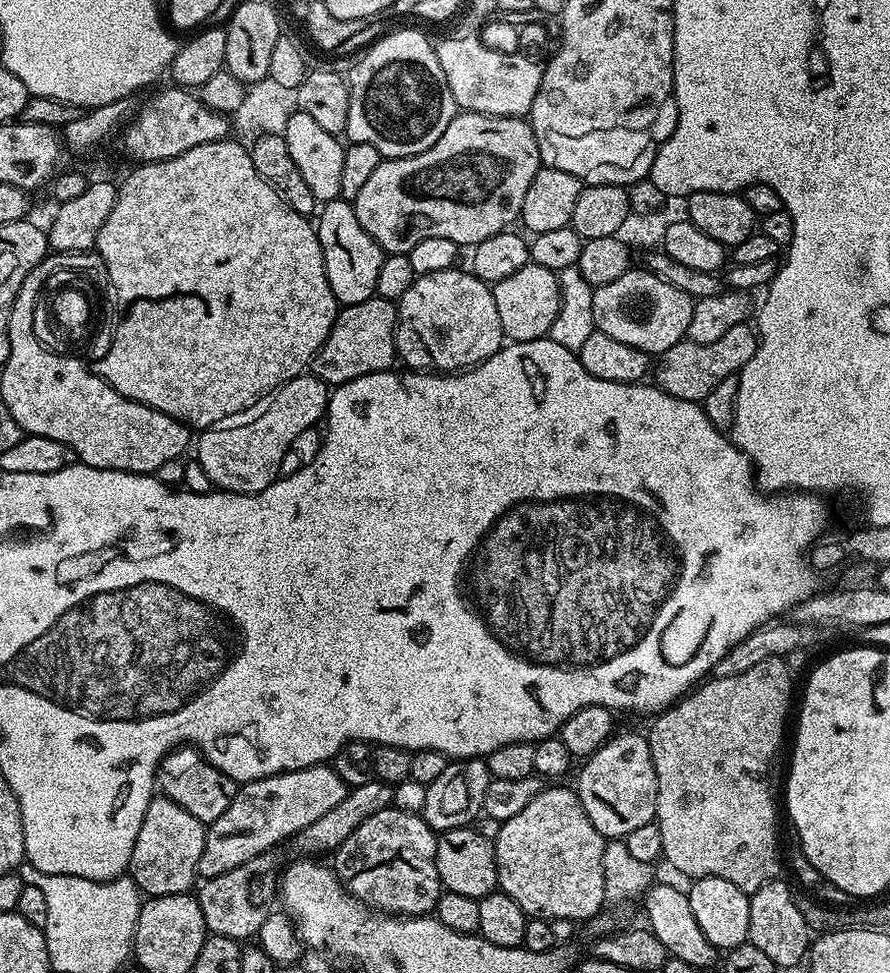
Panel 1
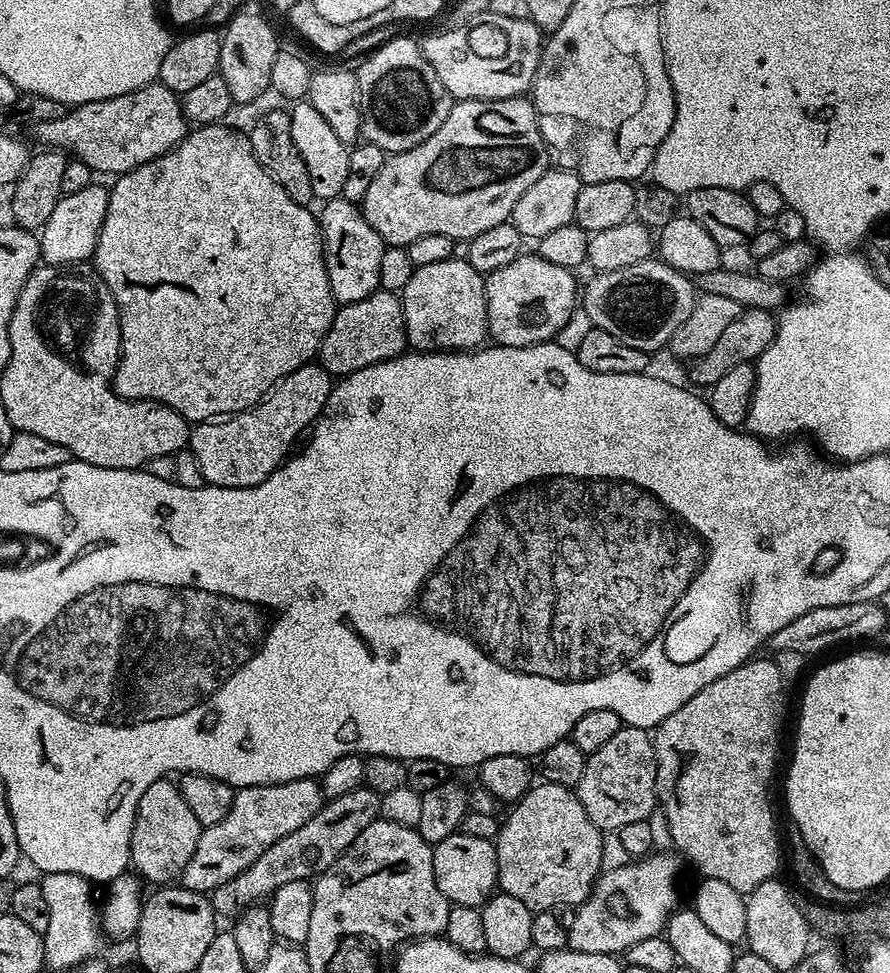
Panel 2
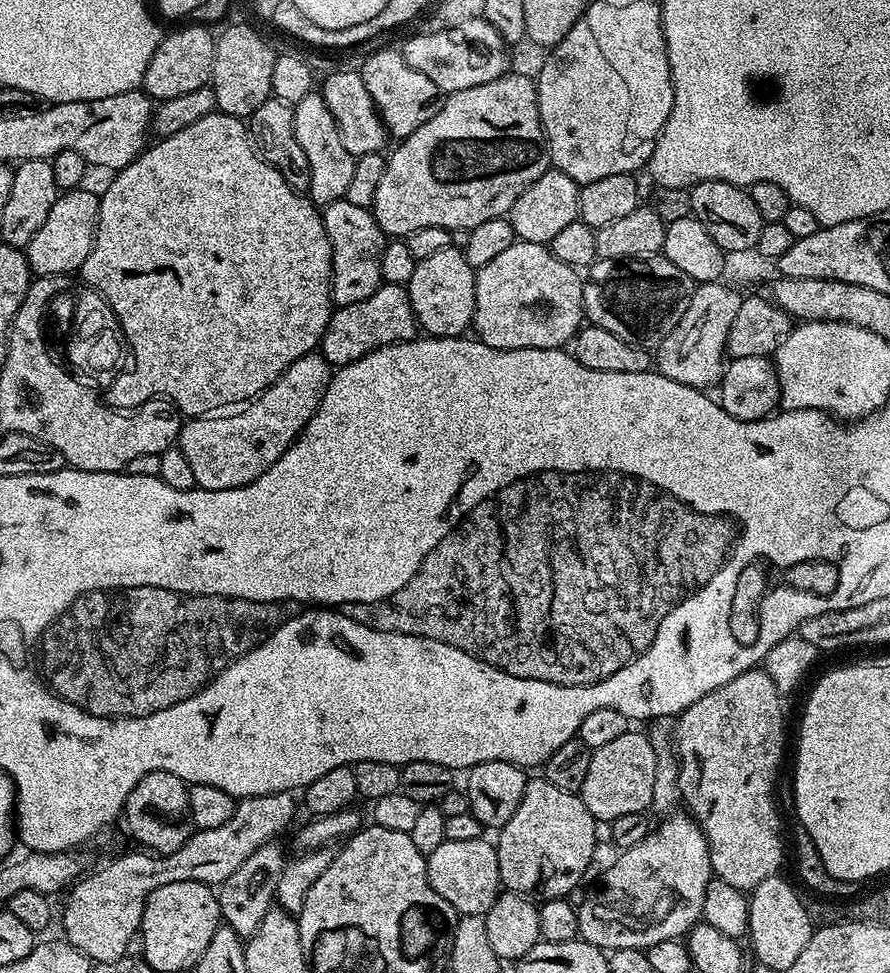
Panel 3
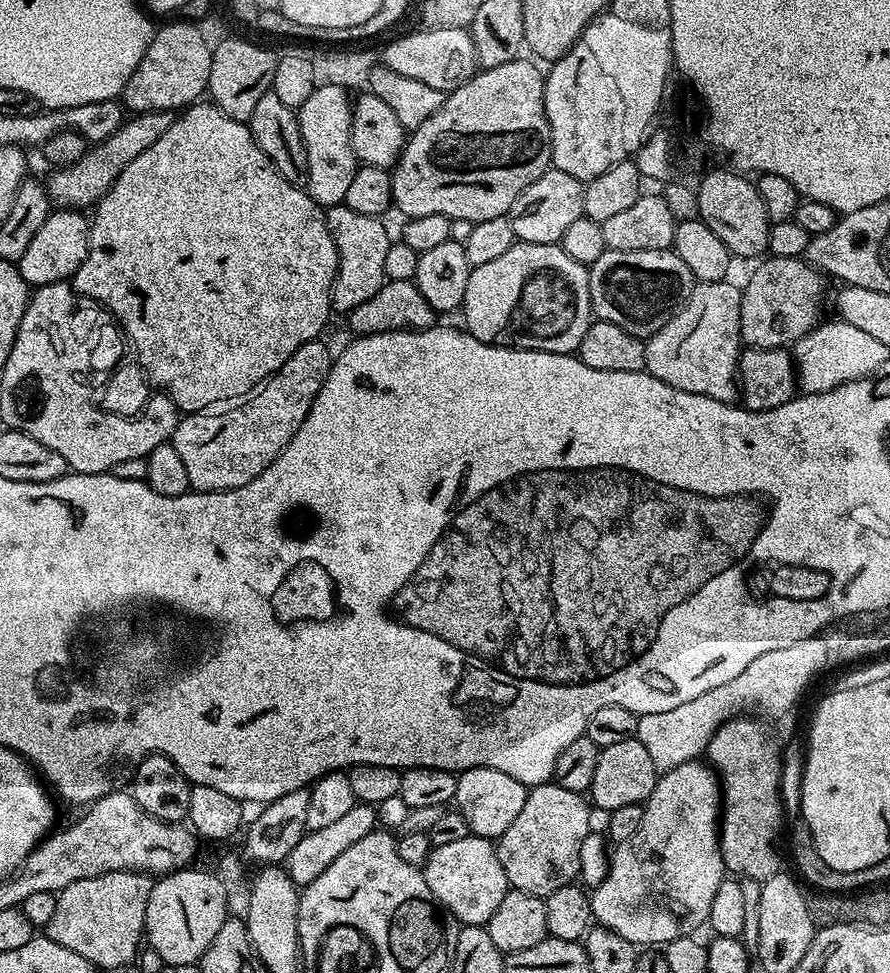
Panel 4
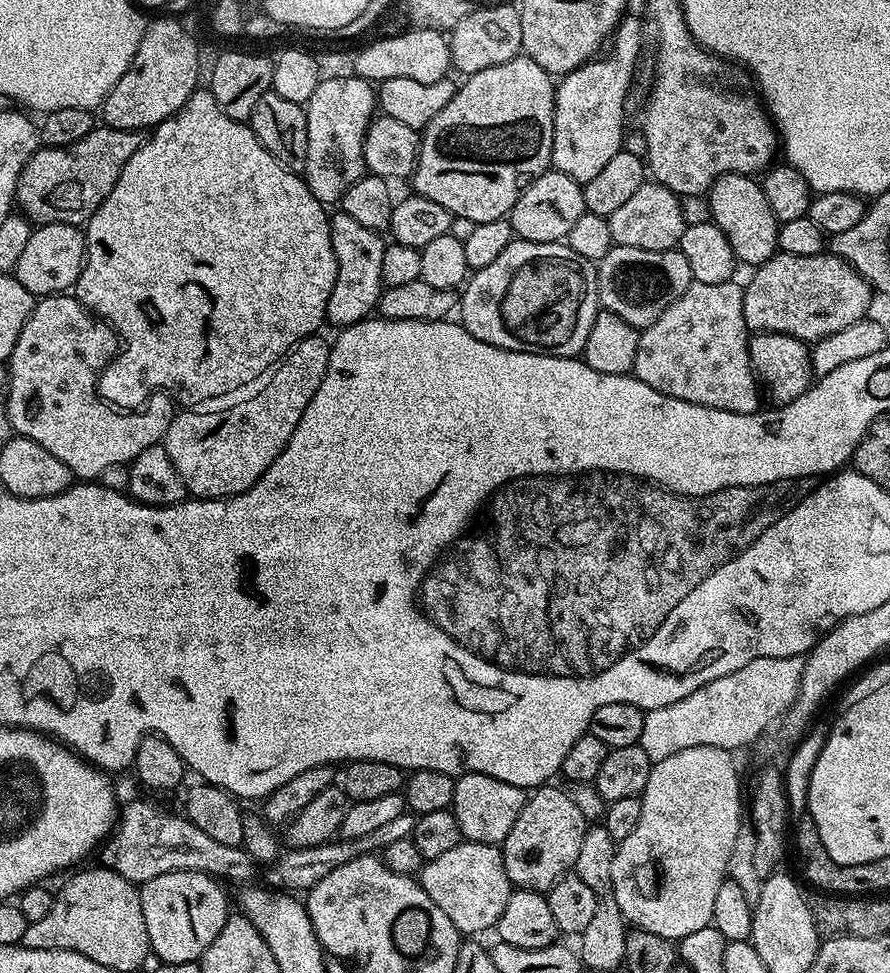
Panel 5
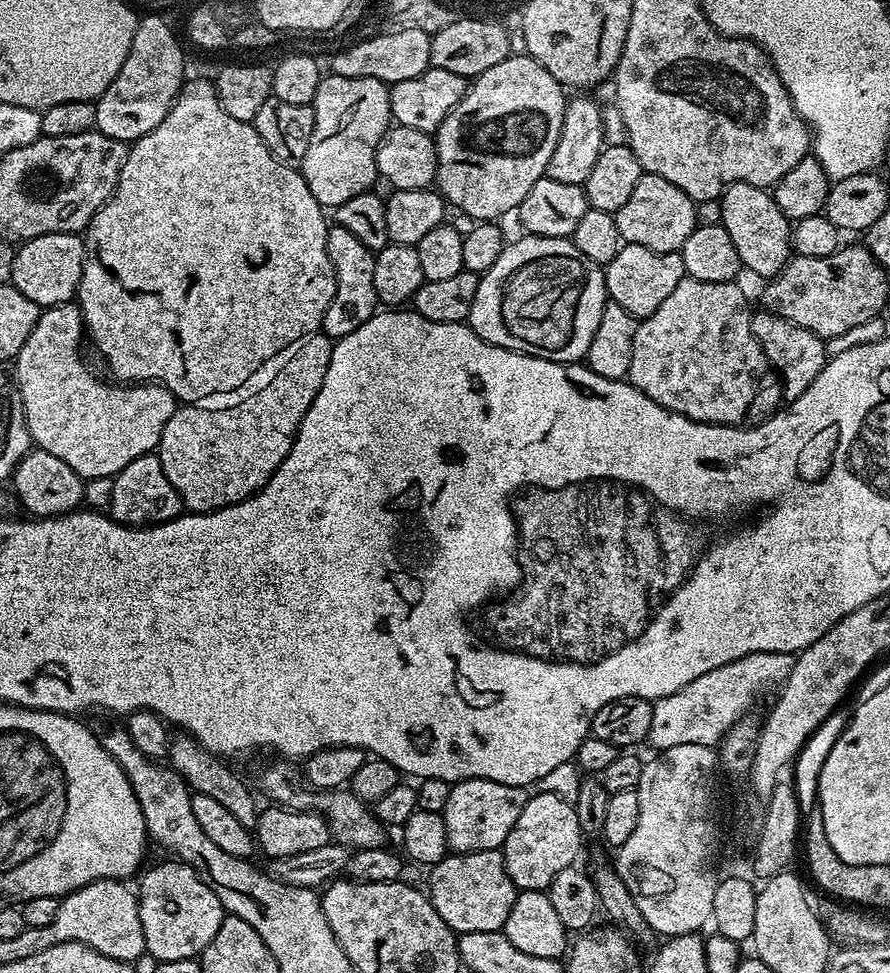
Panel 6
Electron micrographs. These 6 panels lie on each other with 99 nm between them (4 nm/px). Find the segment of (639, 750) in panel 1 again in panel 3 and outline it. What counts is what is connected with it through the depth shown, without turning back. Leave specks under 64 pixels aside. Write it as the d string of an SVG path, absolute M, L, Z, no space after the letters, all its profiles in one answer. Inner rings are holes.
M629 730L606 746L592 749L590 767L578 795L595 820L613 821L626 814L647 813L654 797L656 752L642 731Z

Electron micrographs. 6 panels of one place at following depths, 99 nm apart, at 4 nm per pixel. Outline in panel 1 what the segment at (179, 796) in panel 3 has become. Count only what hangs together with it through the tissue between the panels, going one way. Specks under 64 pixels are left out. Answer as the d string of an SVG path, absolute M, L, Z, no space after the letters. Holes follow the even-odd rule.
M163 794L153 795L146 806L146 818L142 818L142 830L138 830L138 838L130 854L127 875L148 898L191 893L198 880L196 867L202 858L205 831L206 825L198 822L194 814L182 810L178 802Z

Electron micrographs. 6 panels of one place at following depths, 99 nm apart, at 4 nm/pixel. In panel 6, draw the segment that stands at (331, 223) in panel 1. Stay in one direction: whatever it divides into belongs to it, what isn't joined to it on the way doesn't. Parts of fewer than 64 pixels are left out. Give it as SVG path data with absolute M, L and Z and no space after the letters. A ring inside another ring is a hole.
M329 227L326 238L326 250L330 254L330 262L334 266L336 275L336 289L334 298L324 315L322 331L331 336L333 341L341 340L350 330L358 330L362 322L366 322L378 311L378 301L374 290L374 262L375 255L364 248L354 234L345 228Z

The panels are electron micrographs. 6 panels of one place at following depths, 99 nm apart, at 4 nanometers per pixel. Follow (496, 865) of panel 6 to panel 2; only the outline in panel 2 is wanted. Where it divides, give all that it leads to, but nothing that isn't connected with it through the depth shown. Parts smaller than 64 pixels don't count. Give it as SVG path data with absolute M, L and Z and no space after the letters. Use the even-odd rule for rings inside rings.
M461 830L434 845L432 857L434 858L434 882L438 882L438 890L442 890L449 905L461 904L480 908L497 891L498 858L493 841L474 838Z

